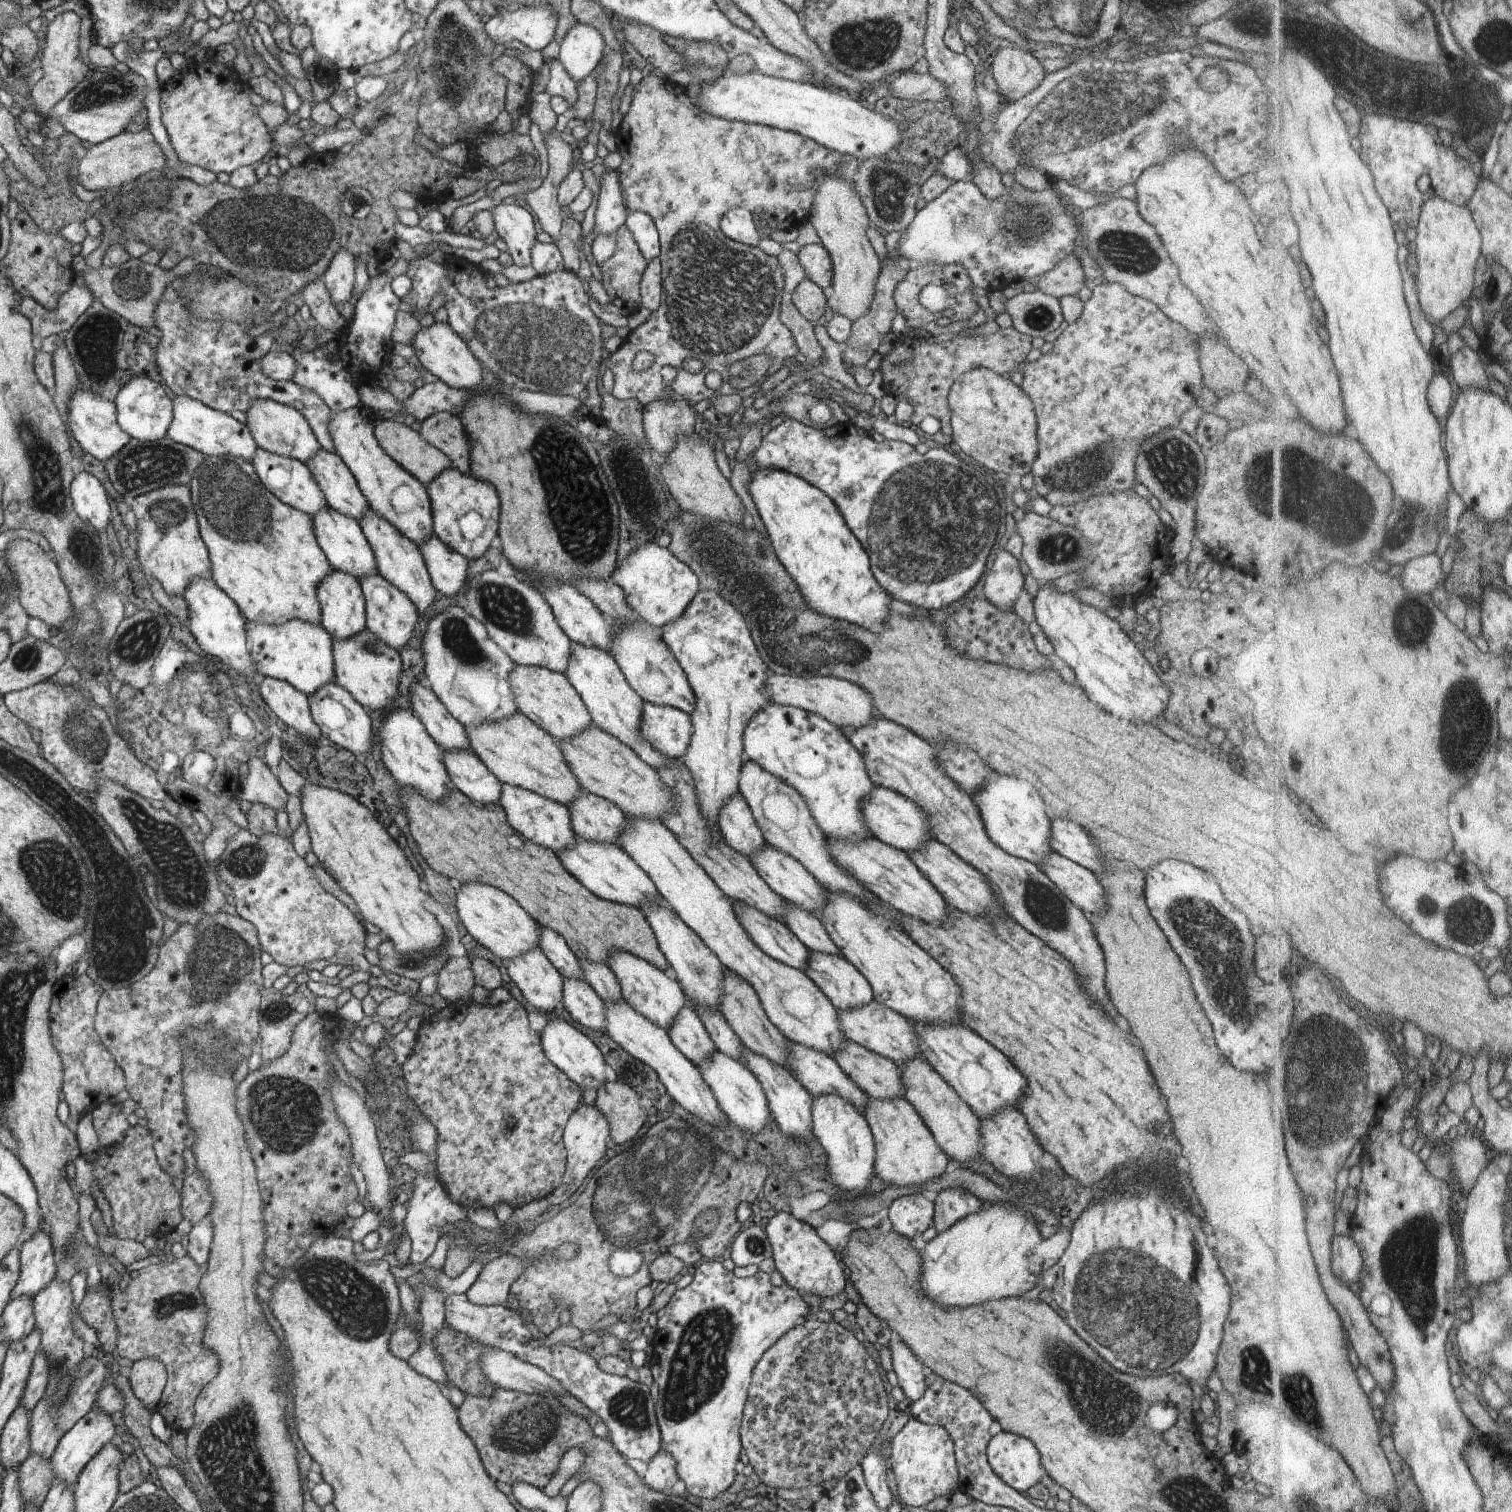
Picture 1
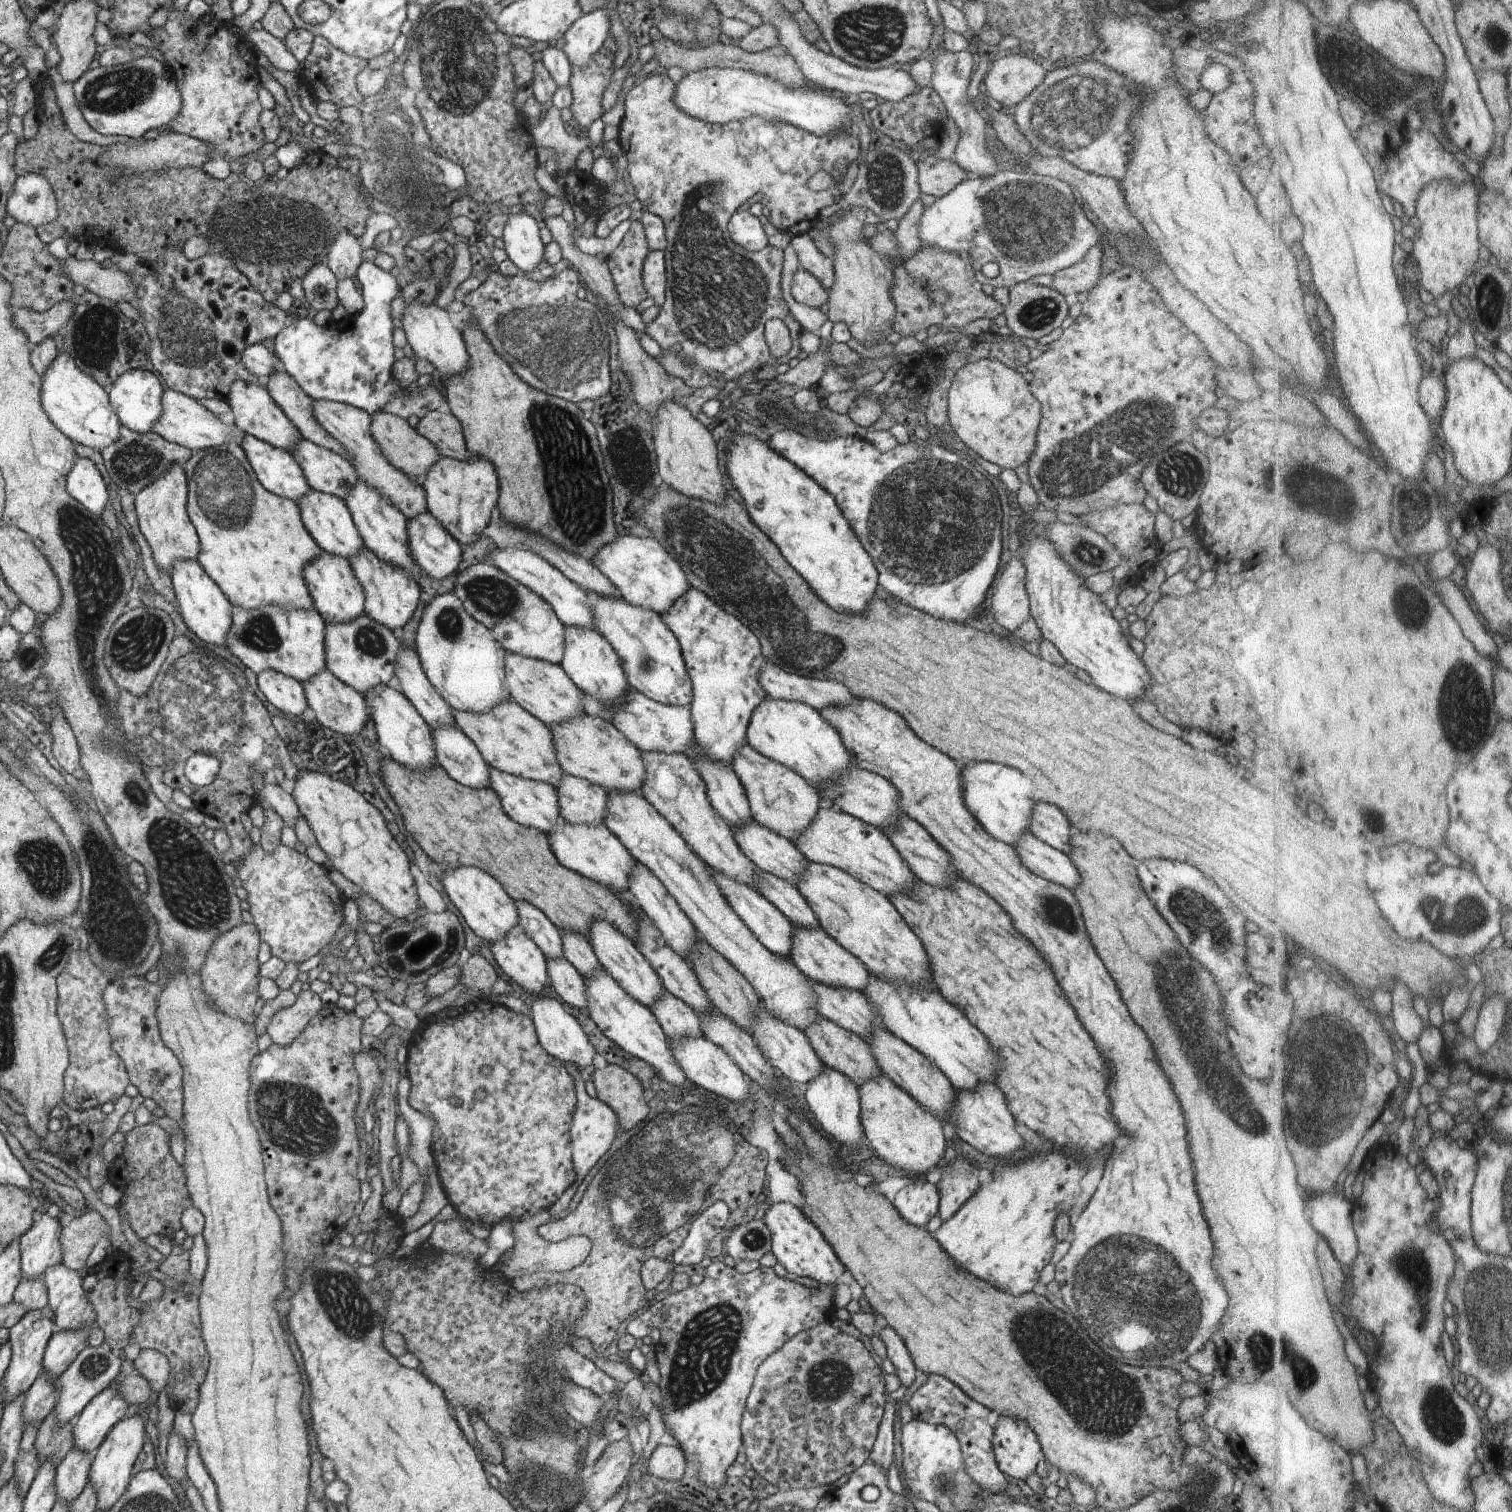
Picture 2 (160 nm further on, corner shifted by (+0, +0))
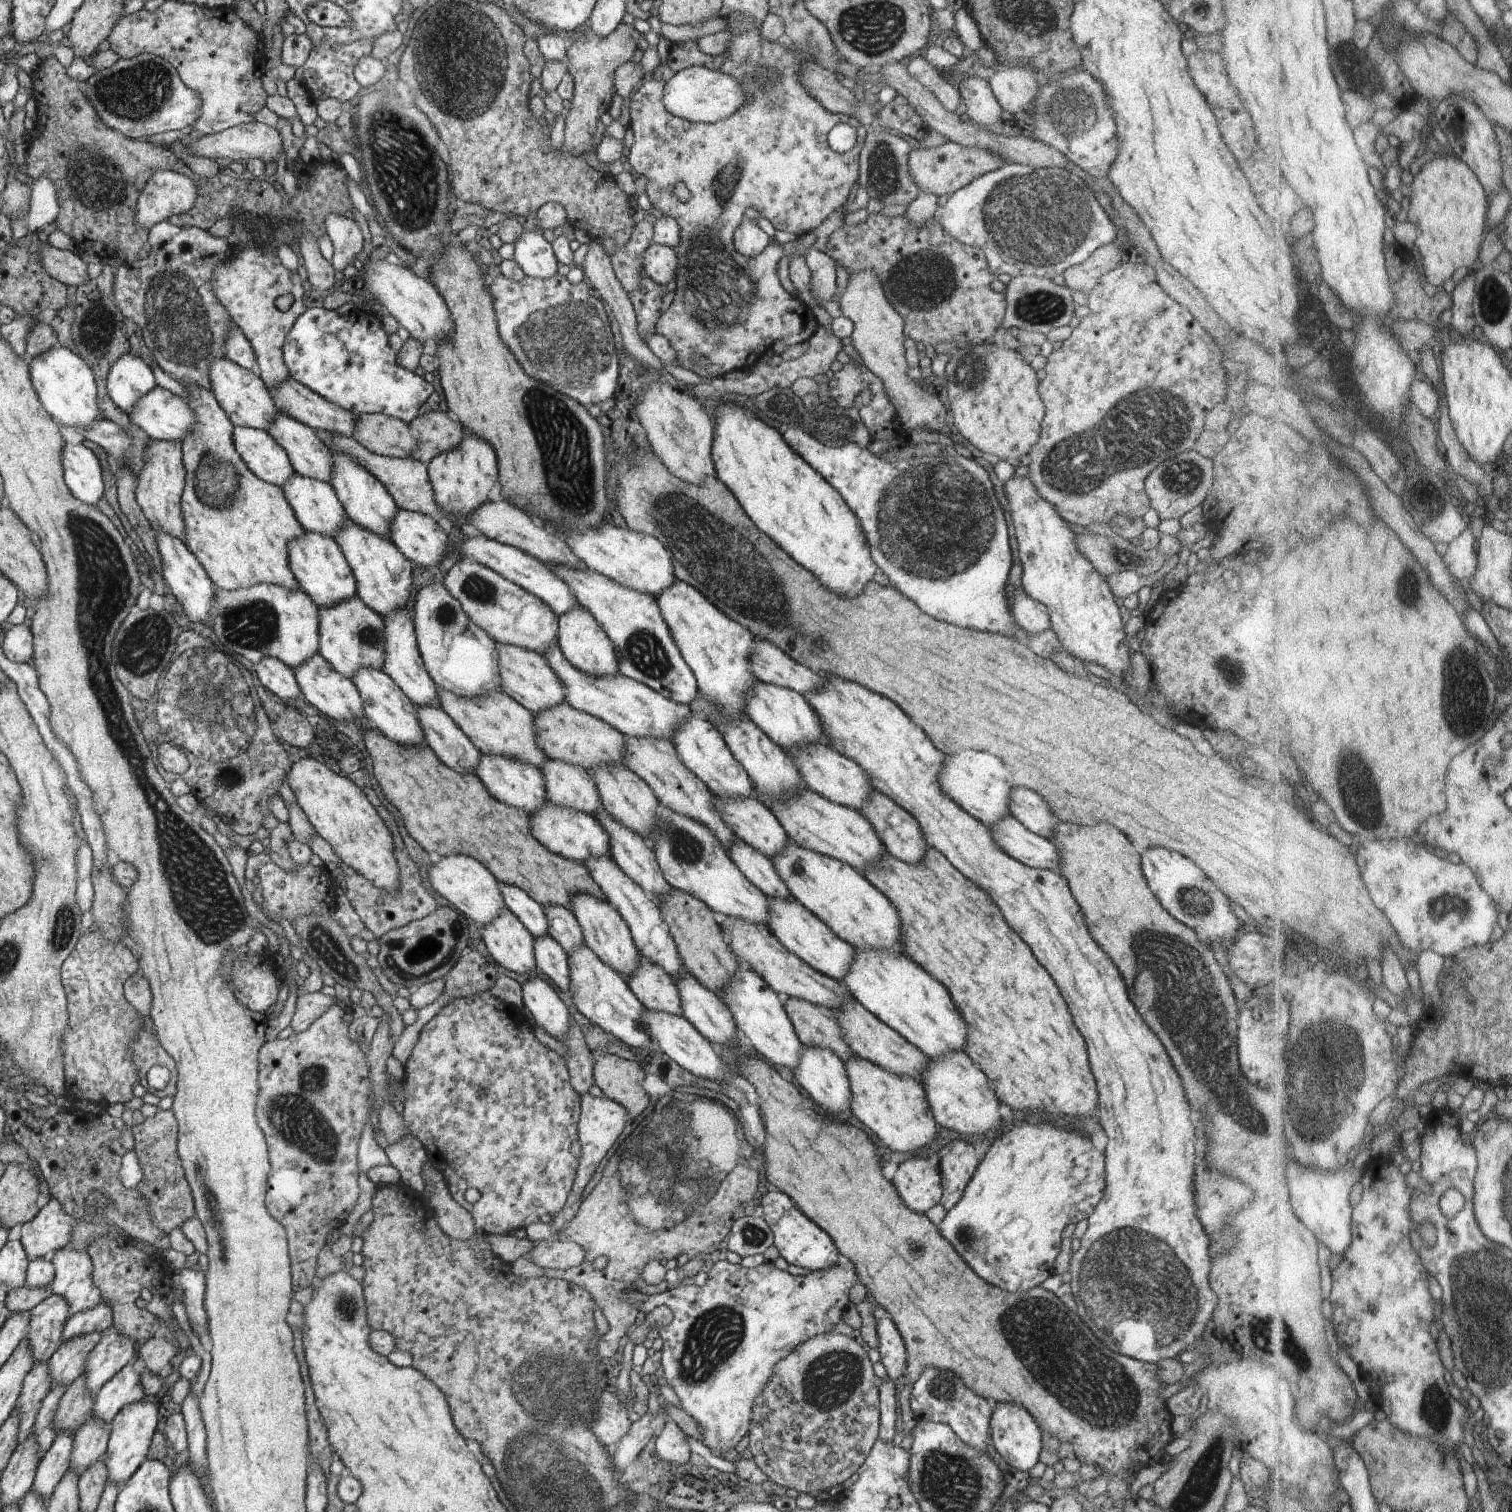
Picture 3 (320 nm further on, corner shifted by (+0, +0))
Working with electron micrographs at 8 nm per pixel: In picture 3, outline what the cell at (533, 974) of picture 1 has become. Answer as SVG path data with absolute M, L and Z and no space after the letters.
M507 906L483 926L481 934L495 962L518 974L532 974L535 938Z

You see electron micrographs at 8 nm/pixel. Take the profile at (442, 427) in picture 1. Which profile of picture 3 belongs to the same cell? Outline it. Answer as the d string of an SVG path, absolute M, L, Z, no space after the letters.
M440 410L419 415L408 425L417 437L411 458L425 464L438 453L454 448L463 437L462 425L450 413Z

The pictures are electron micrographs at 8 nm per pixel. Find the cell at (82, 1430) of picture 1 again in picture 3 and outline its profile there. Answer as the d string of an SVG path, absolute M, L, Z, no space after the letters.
M128 1363L95 1393L92 1417L110 1423L120 1409L141 1401L145 1395L141 1374Z

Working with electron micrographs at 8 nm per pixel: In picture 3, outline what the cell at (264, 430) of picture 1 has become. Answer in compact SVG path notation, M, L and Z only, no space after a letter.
M224 354L214 360L212 366L210 366L209 379L211 391L232 419L234 428L245 426L267 432L269 424L273 423L274 415L278 414L279 410L257 370L242 368L242 365L236 364Z

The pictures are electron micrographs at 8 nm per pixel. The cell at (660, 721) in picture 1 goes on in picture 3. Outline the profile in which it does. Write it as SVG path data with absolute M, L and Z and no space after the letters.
M554 641L542 654L563 683L565 700L575 709L587 712L615 728L626 737L662 737L672 741L675 728L690 714L687 704L678 704L655 690L622 673L592 676L570 664L559 644Z

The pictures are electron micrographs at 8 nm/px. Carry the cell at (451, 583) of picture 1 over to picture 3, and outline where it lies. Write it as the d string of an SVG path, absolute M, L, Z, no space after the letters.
M400 509L393 518L390 539L414 564L430 566L441 562L448 554L447 535L433 517Z

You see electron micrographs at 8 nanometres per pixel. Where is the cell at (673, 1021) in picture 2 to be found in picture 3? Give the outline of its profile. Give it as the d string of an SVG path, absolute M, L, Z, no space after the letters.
M640 954L637 971L626 982L644 1008L682 1015L679 990L672 978L659 964Z

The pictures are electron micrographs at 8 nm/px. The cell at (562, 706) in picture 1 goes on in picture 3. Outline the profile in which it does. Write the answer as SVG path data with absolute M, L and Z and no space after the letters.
M496 642L496 648L498 651L500 690L504 694L510 696L511 699L533 714L555 704L566 702L562 681L540 653L498 642Z

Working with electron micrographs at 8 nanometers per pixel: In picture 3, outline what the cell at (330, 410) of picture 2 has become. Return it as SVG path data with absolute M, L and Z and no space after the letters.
M293 377L284 379L283 383L277 384L277 387L268 386L267 388L280 413L284 412L284 414L310 425L310 428L317 430L317 432L324 430L328 433L340 433L346 437L352 436L355 429L355 415L327 401L325 397L316 394L311 388L303 385Z

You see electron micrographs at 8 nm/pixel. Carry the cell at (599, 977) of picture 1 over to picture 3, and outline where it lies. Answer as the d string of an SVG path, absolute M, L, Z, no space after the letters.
M547 904L543 906L543 911L547 920L547 933L567 953L584 945L583 932L569 908Z

